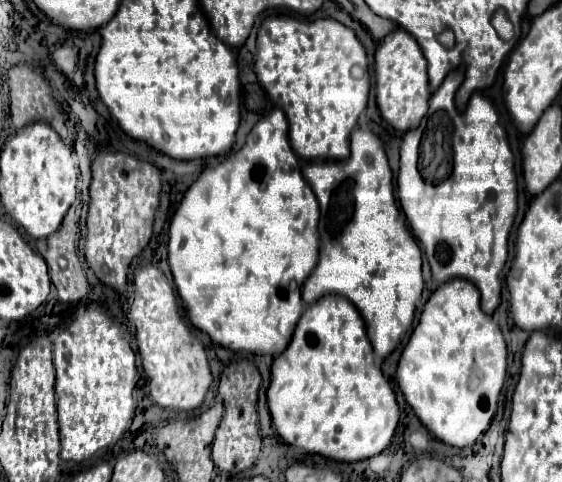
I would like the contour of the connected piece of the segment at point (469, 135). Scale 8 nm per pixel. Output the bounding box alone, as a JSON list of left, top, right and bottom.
[397,69,517,315]

